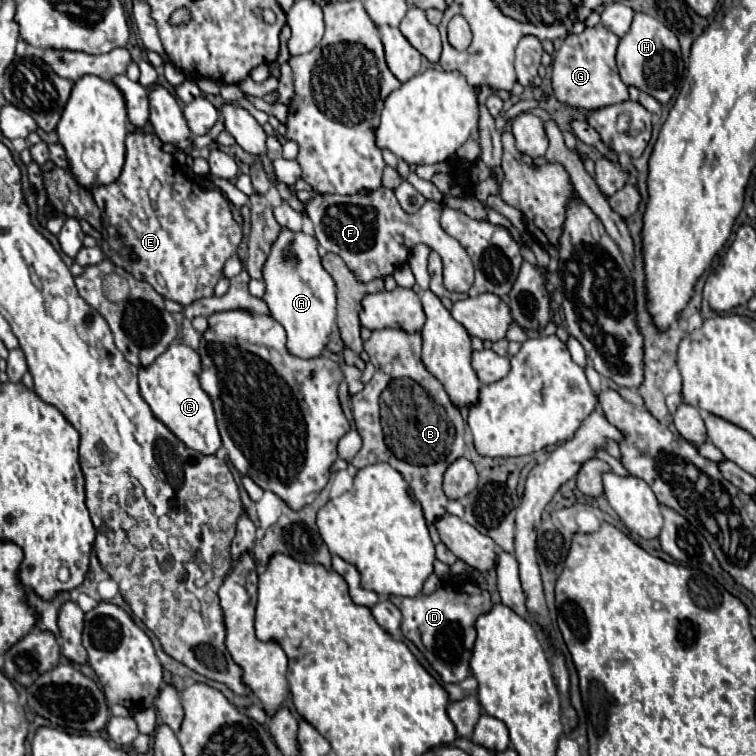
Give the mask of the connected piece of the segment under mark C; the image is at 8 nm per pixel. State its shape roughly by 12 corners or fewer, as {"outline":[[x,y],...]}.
{"outline":[[172,342],[140,392],[188,448],[222,446],[200,356]]}

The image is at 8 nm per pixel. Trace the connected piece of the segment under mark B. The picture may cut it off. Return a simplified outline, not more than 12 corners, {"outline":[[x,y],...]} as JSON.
{"outline":[[374,330],[352,396],[362,448],[392,464],[426,524],[466,424],[420,360],[422,336]]}

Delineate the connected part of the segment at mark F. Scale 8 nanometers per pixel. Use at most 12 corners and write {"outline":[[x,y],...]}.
{"outline":[[392,190],[314,194],[314,238],[358,282],[390,276],[410,248],[440,254],[444,286],[474,266],[440,226],[442,204],[406,214]]}

